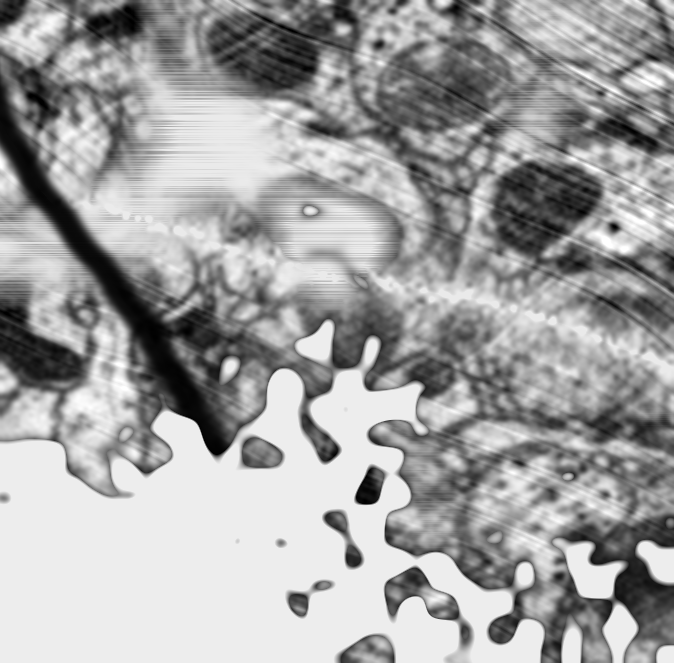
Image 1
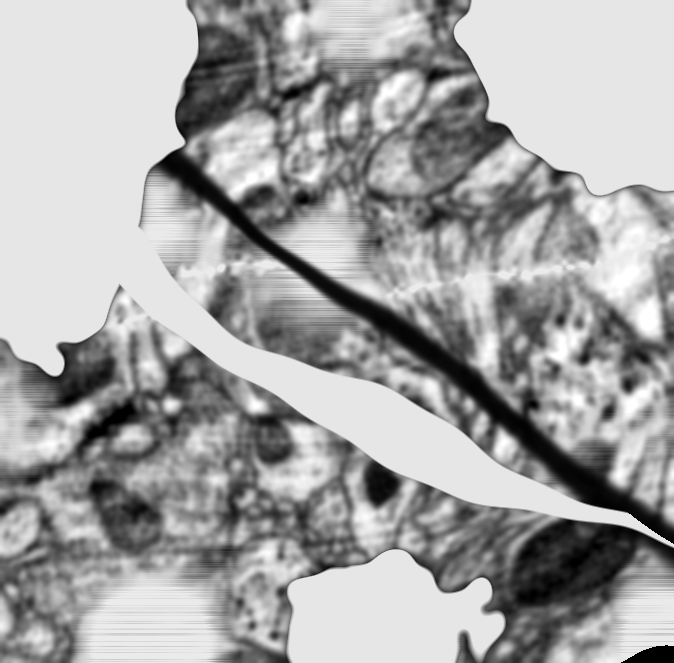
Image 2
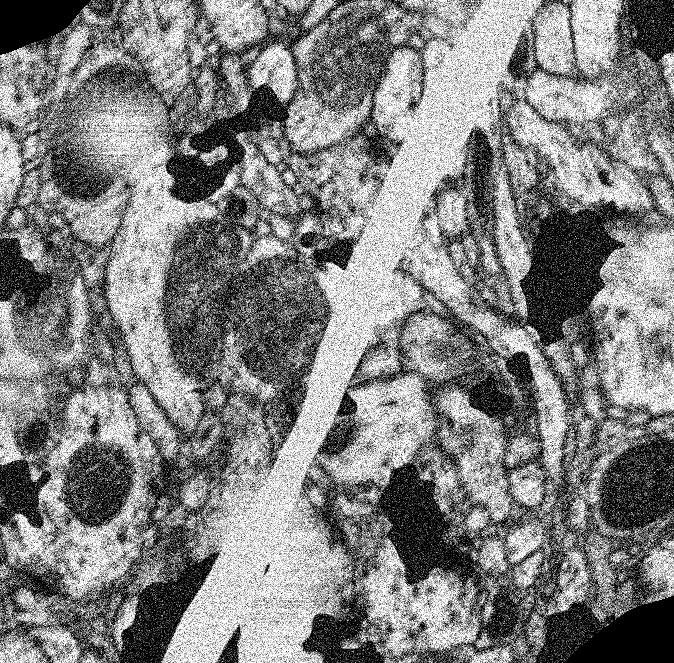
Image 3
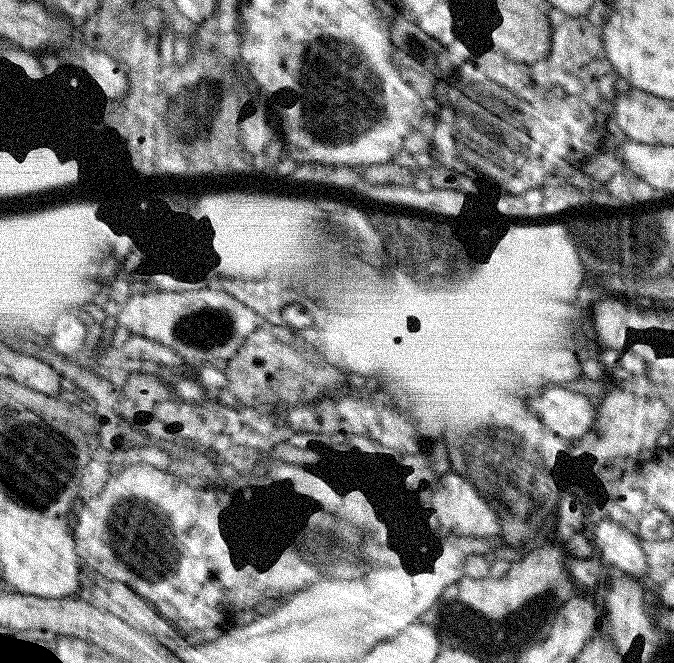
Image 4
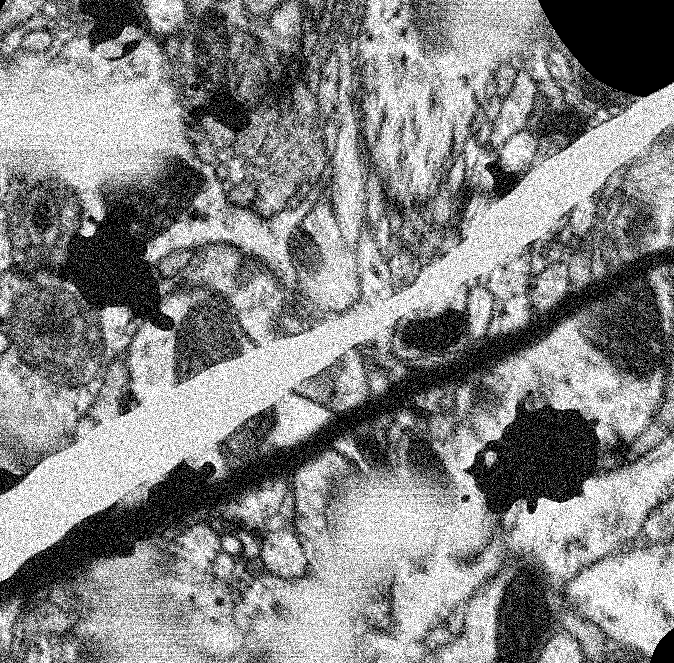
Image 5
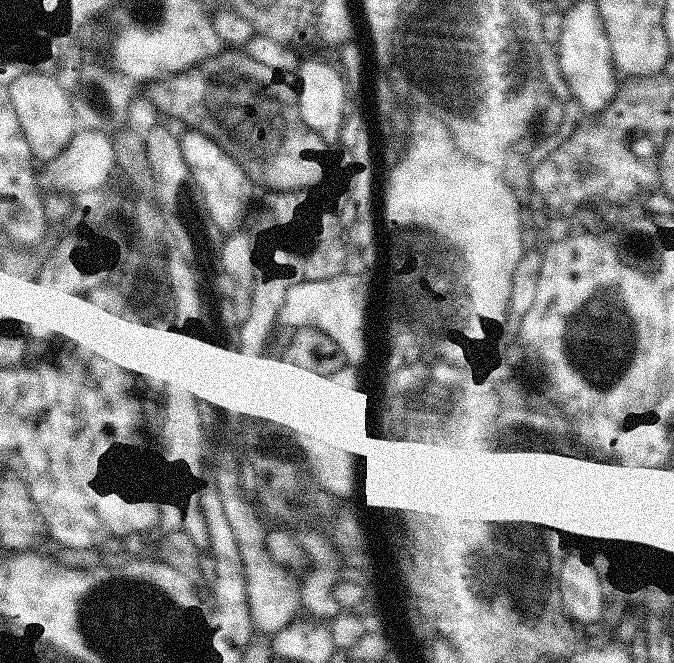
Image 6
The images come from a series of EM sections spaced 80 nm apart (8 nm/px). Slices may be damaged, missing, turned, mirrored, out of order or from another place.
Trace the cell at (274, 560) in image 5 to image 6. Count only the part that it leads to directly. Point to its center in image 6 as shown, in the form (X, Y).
(323, 97)

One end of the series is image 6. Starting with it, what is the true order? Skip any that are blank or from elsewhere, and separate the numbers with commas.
6, 3, 2, 4, 1, 5

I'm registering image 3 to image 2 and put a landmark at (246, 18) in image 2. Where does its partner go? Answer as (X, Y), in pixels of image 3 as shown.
(123, 52)

